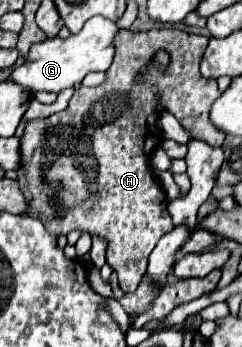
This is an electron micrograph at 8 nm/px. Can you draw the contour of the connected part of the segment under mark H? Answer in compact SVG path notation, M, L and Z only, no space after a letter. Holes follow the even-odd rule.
M121 29L121 31L117 31L117 37L115 37L113 43L115 45L115 56L109 68L109 77L107 77L101 85L97 85L97 87L79 87L79 89L75 91L75 95L71 97L69 107L67 107L65 111L55 113L55 115L51 115L51 117L47 117L47 119L33 119L33 121L27 121L27 123L25 123L25 131L23 131L23 135L21 135L21 165L19 165L19 169L17 169L17 183L19 183L19 189L21 189L23 195L25 195L25 201L27 201L27 215L29 215L29 217L39 217L41 211L47 213L47 227L45 227L45 229L49 229L49 233L53 233L53 235L67 235L69 231L79 229L79 231L89 231L89 233L93 233L93 235L99 235L99 237L107 239L107 263L109 263L111 269L119 275L121 289L123 289L123 291L135 291L137 285L139 285L139 281L141 281L141 277L145 275L149 253L153 251L153 247L157 245L157 241L159 241L167 231L173 229L173 219L169 217L169 211L167 211L167 197L165 197L163 189L159 187L157 179L153 177L151 169L147 167L147 159L151 157L153 149L161 143L161 131L159 131L159 127L157 127L159 115L161 115L163 111L173 113L177 121L181 123L194 139L207 141L207 143L213 145L213 147L221 147L221 143L223 143L223 139L225 139L225 133L219 131L219 129L215 129L213 123L209 121L209 109L211 109L213 101L221 95L219 89L217 89L217 81L215 81L215 79L205 79L205 77L201 77L201 73L199 73L199 63L201 63L201 57L203 57L205 49L207 49L207 43L209 43L207 37L203 37L203 35L189 35L189 33L179 31L179 29L151 29L151 31L145 31L145 33L135 33L135 31L129 31L129 29ZM157 49L165 49L165 51L171 55L171 65L167 67L167 71L165 71L165 73L155 71L155 73L151 73L151 75L147 77L147 81L135 81L137 71L139 71L143 65L149 63L149 59L153 57L153 53L155 53Z

